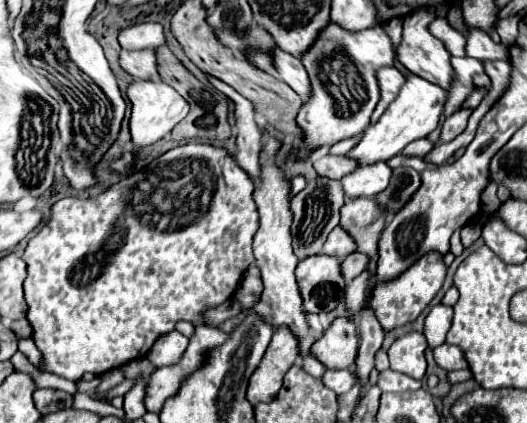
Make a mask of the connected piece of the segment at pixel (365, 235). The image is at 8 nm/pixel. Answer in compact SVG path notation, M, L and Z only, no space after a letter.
M367 197L347 199L341 207L341 227L355 237L357 247L361 253L367 253L371 257L369 271L375 271L377 253L375 253L375 241L379 241L383 227L387 225L387 213L379 209L377 201Z

